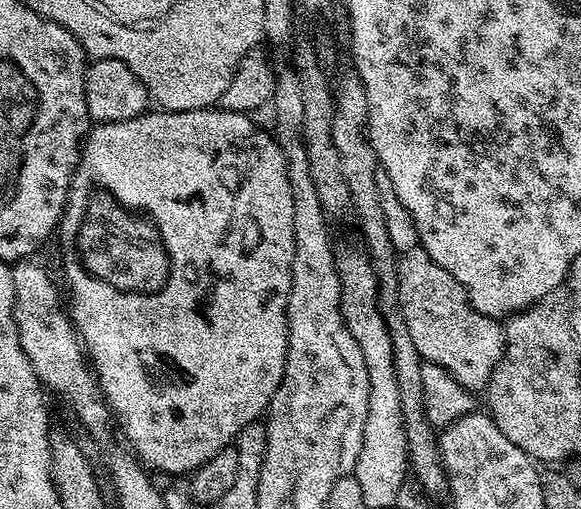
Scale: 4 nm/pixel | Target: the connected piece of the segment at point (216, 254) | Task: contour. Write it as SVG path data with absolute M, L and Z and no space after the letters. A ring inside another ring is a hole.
M157 108L152 112L135 116L126 122L102 122L94 125L88 131L83 149L79 154L79 166L80 169L85 171L85 178L89 181L89 187L87 187L83 206L80 208L78 227L75 228L74 235L64 239L61 245L63 245L63 258L68 275L81 278L81 288L85 288L89 294L67 294L68 305L73 305L71 321L84 349L87 351L91 369L97 376L97 385L101 387L101 392L105 395L105 400L108 402L110 411L115 415L119 426L119 421L121 421L121 426L125 429L126 440L133 445L133 448L131 447L132 453L150 471L162 470L165 474L185 476L199 469L203 463L215 456L215 452L219 452L224 446L230 445L236 439L237 434L243 432L243 428L247 428L247 424L258 421L268 411L271 396L275 396L275 388L279 388L279 380L283 376L283 368L287 360L287 336L289 335L285 313L287 312L287 296L291 292L291 260L295 252L295 208L291 200L291 184L287 180L289 164L285 160L285 154L281 151L281 146L276 137L270 131L268 134L267 131L260 130L251 119L252 117L249 114L227 112L220 108L202 108L199 110L163 110Z

